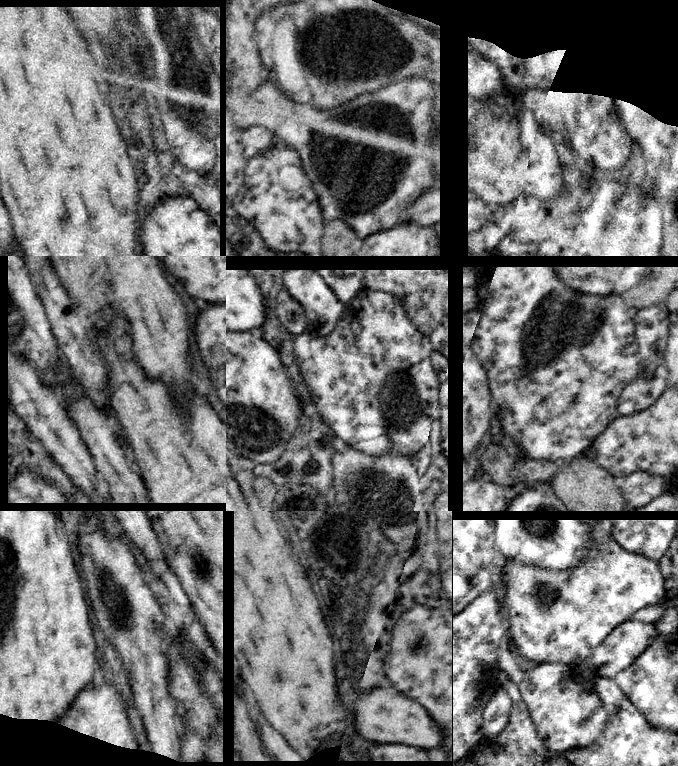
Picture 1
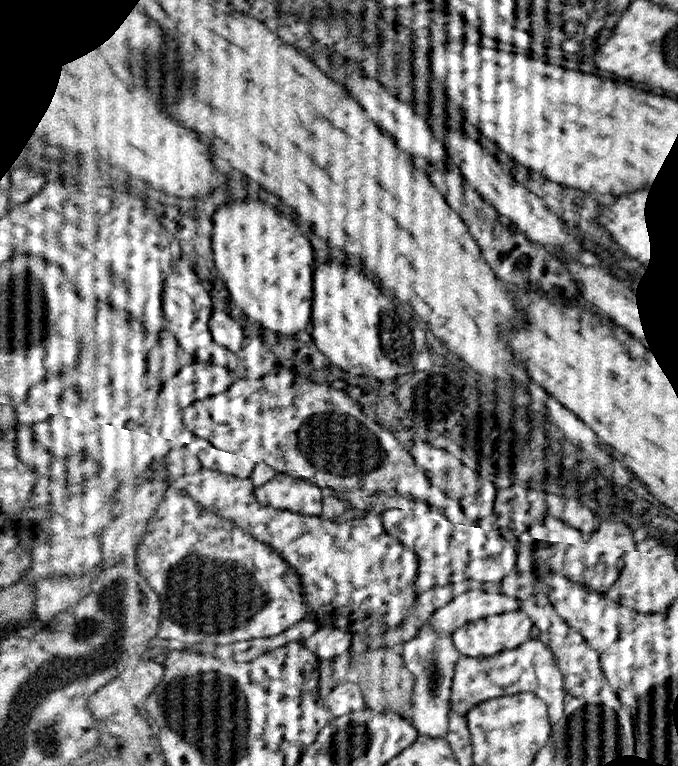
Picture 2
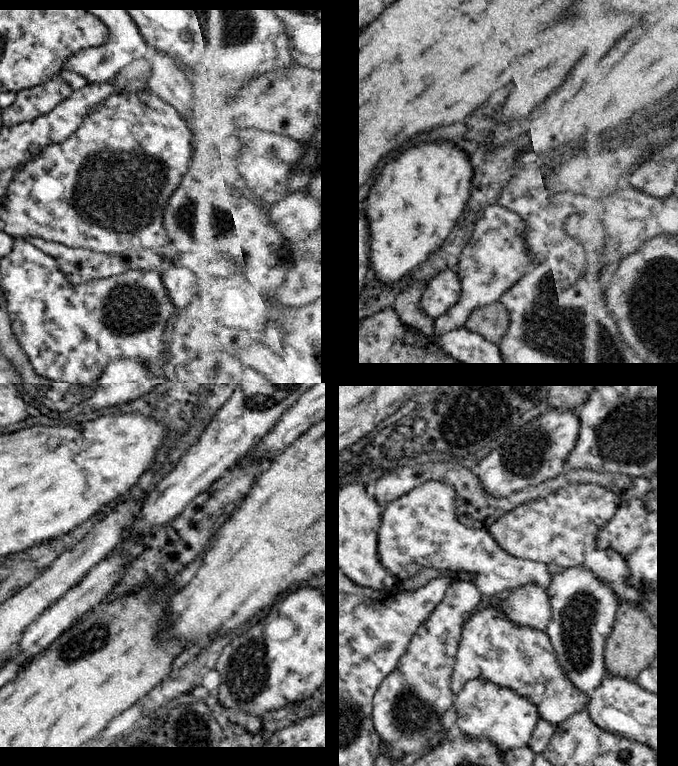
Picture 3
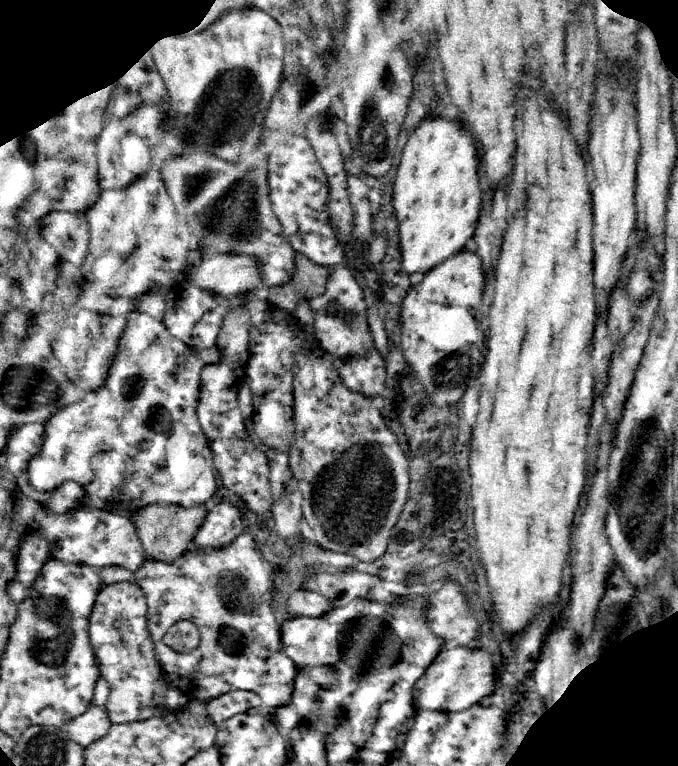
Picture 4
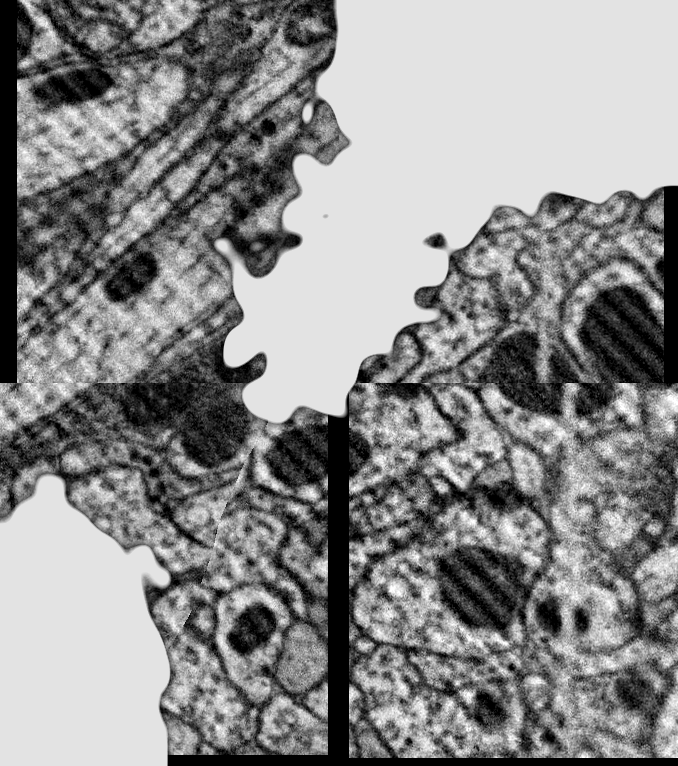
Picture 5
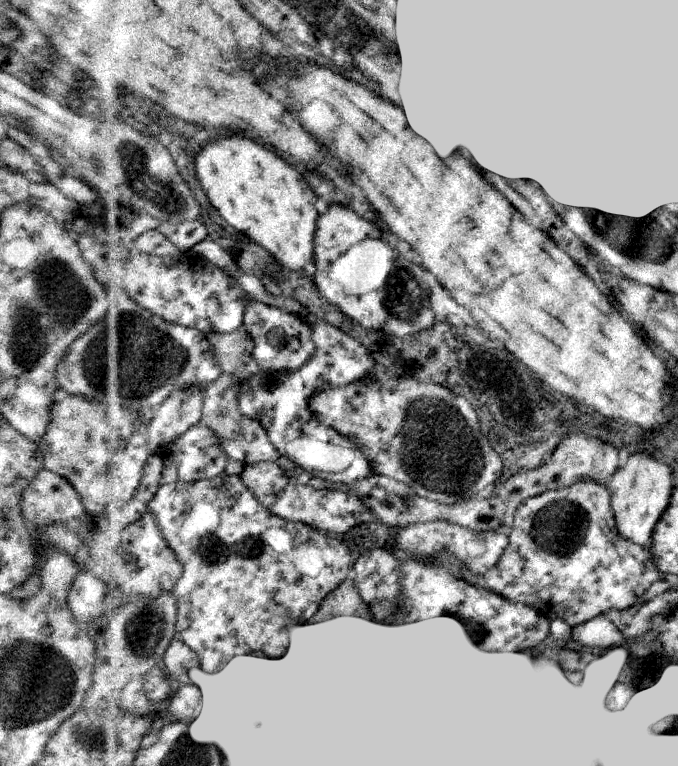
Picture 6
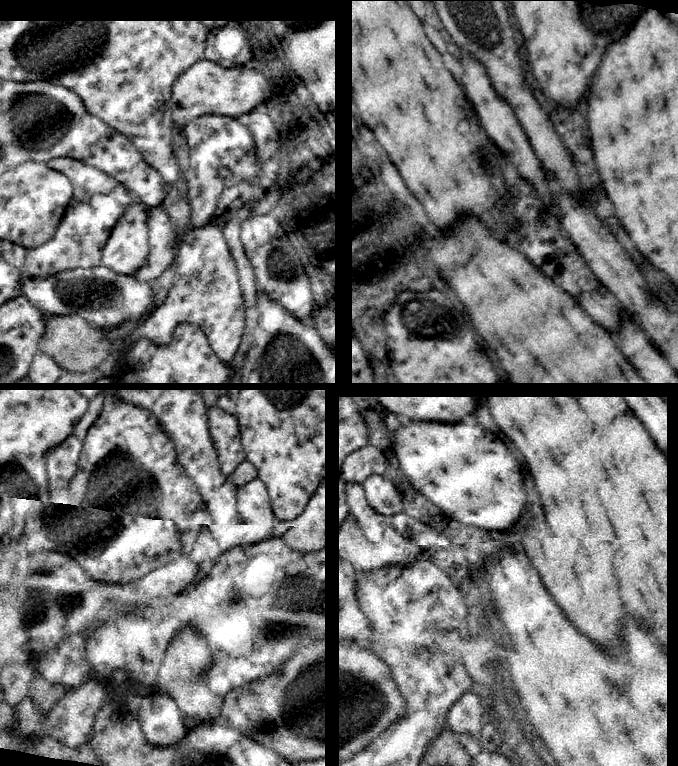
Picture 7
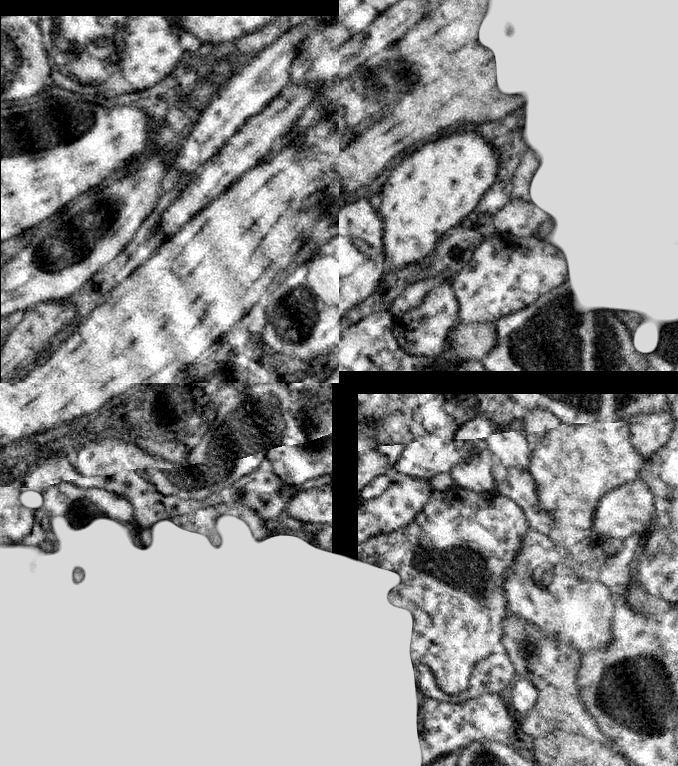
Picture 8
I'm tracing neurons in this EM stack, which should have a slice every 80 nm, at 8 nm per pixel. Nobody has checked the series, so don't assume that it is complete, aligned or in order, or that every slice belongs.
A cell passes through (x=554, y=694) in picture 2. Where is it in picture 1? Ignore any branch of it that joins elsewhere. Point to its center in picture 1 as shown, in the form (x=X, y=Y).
(x=556, y=618)

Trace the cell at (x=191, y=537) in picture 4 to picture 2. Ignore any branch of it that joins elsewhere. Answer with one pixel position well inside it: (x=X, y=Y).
(x=387, y=681)

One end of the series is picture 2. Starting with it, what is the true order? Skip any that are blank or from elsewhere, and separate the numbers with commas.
2, 7, 3, 5, 1, 8, 6, 4

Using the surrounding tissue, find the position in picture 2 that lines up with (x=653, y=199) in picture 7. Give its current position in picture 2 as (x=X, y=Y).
(x=542, y=125)

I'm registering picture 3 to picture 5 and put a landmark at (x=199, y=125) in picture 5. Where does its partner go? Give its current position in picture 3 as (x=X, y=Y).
(x=154, y=489)

